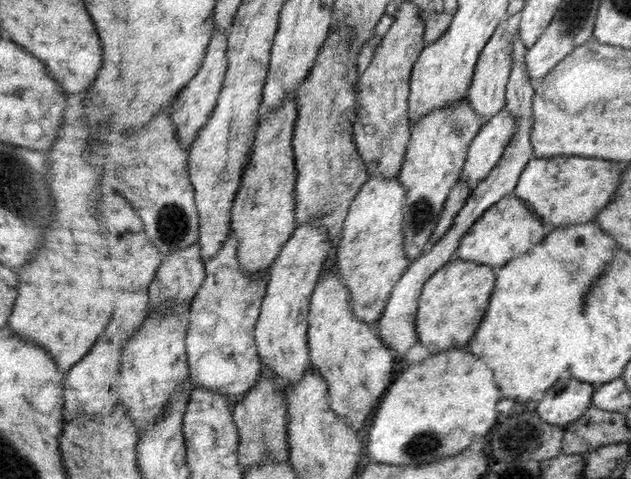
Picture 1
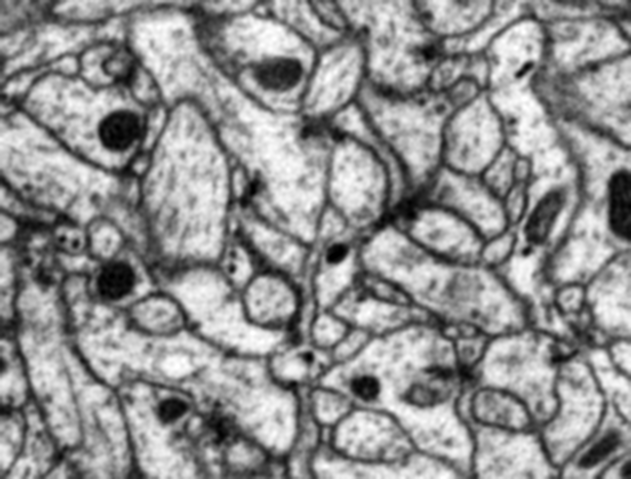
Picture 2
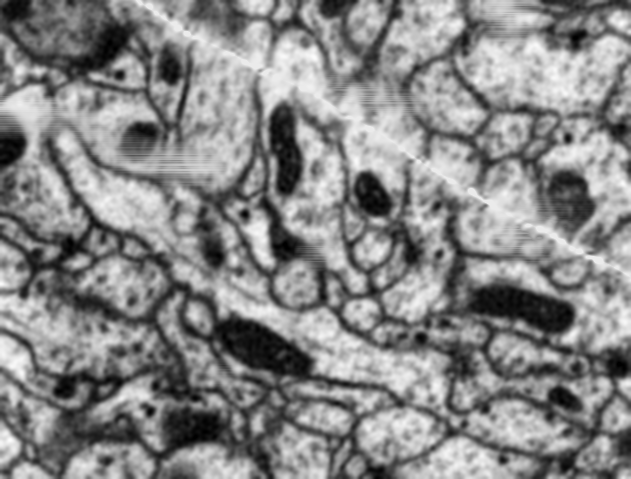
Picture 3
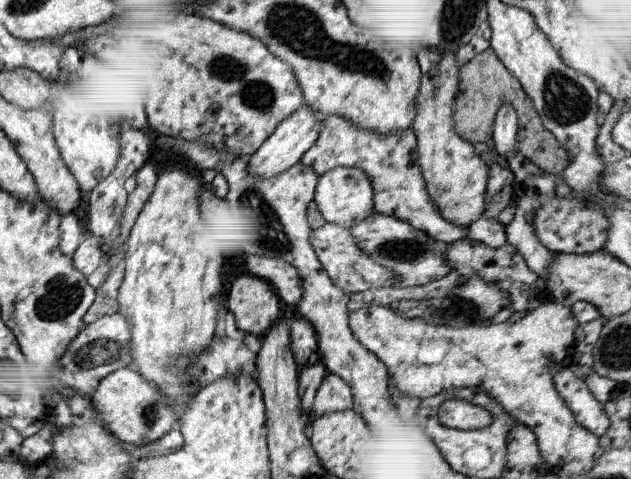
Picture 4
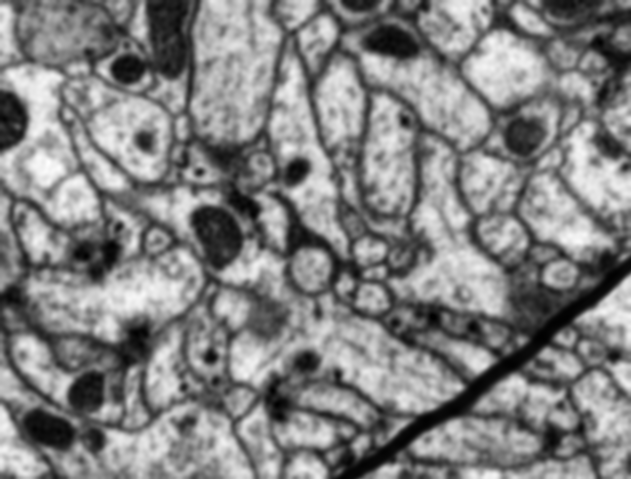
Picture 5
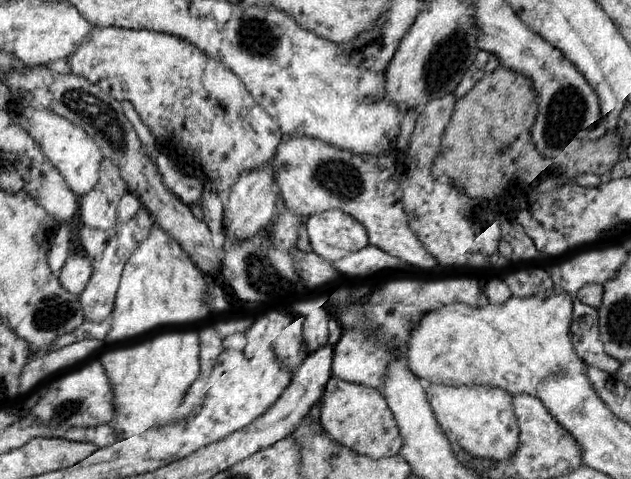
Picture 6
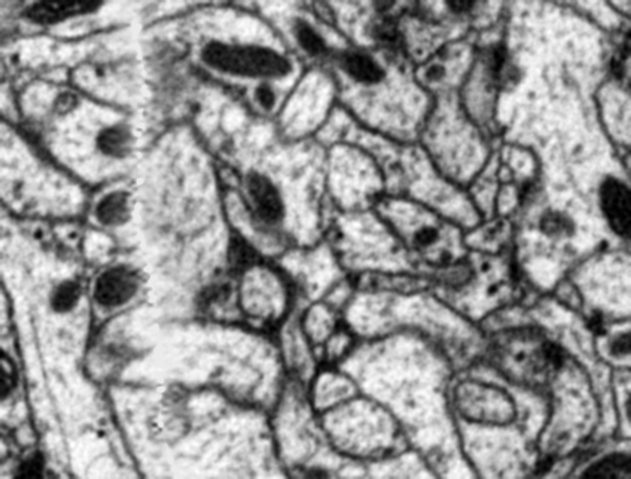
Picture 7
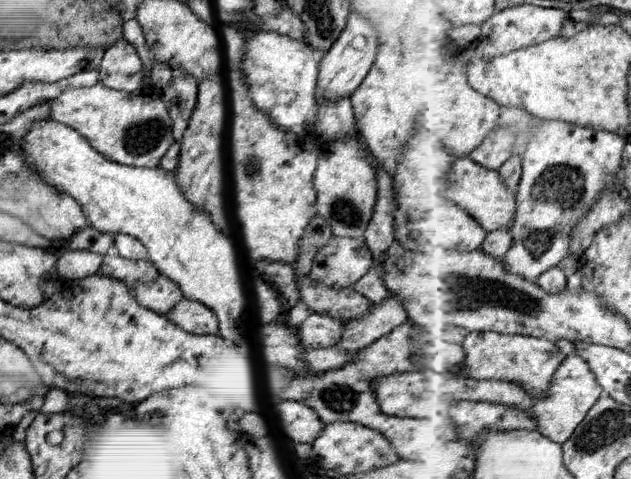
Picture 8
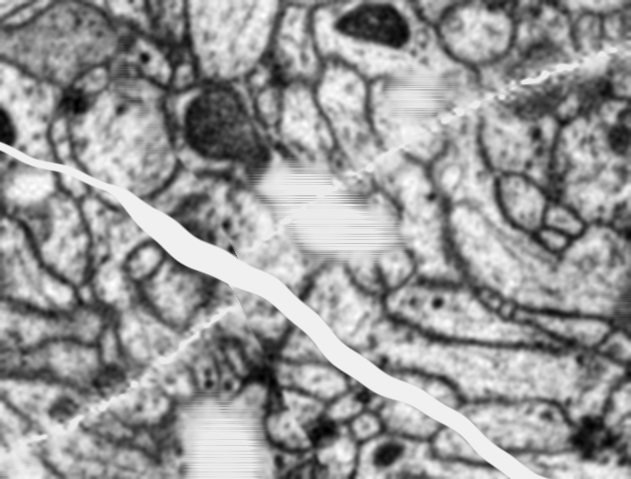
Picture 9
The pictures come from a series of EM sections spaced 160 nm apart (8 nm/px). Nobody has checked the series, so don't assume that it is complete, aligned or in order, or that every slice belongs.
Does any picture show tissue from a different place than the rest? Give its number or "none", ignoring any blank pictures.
1

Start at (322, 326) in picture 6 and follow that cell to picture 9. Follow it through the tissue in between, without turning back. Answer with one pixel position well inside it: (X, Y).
(395, 266)

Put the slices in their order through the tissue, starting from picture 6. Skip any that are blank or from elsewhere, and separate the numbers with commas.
6, 4, 7, 2, 8, 3, 5, 9

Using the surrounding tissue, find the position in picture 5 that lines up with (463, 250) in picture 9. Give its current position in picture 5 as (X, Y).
(456, 278)

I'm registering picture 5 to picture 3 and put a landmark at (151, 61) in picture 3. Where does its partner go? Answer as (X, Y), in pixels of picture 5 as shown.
(149, 61)

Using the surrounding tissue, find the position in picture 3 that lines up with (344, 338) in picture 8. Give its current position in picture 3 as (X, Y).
(369, 327)

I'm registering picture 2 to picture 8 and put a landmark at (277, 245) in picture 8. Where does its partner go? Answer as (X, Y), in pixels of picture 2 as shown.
(302, 233)

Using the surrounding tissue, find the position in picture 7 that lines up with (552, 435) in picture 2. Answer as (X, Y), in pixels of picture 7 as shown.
(549, 428)

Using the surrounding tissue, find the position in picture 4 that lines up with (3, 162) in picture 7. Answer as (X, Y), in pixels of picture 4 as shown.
(11, 163)

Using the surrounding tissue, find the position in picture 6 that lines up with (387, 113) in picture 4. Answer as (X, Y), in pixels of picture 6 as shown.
(376, 155)

